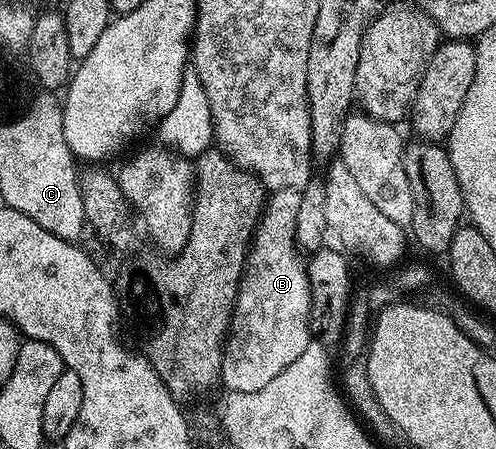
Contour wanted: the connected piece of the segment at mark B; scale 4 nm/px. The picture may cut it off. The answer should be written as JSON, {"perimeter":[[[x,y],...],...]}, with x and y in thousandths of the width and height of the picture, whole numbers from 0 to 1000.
{"perimeter":[[[569,419],[538,437],[498,557],[496,590],[450,766],[442,840],[446,860],[466,875],[524,871],[629,764],[625,624],[595,532],[605,432],[599,421]]]}

